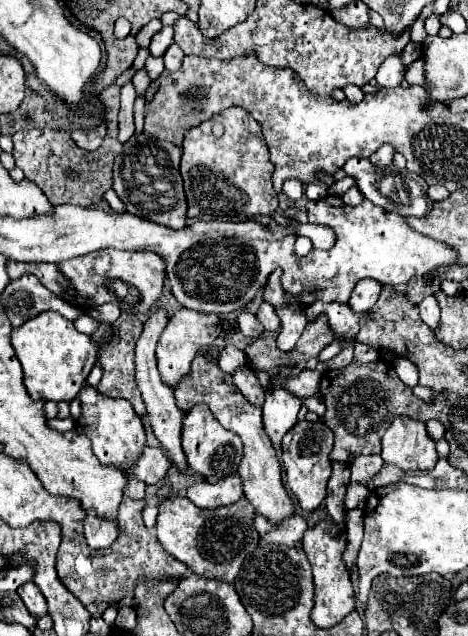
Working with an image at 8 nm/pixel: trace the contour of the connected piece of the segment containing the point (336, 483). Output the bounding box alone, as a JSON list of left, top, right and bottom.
[324,461,350,523]

